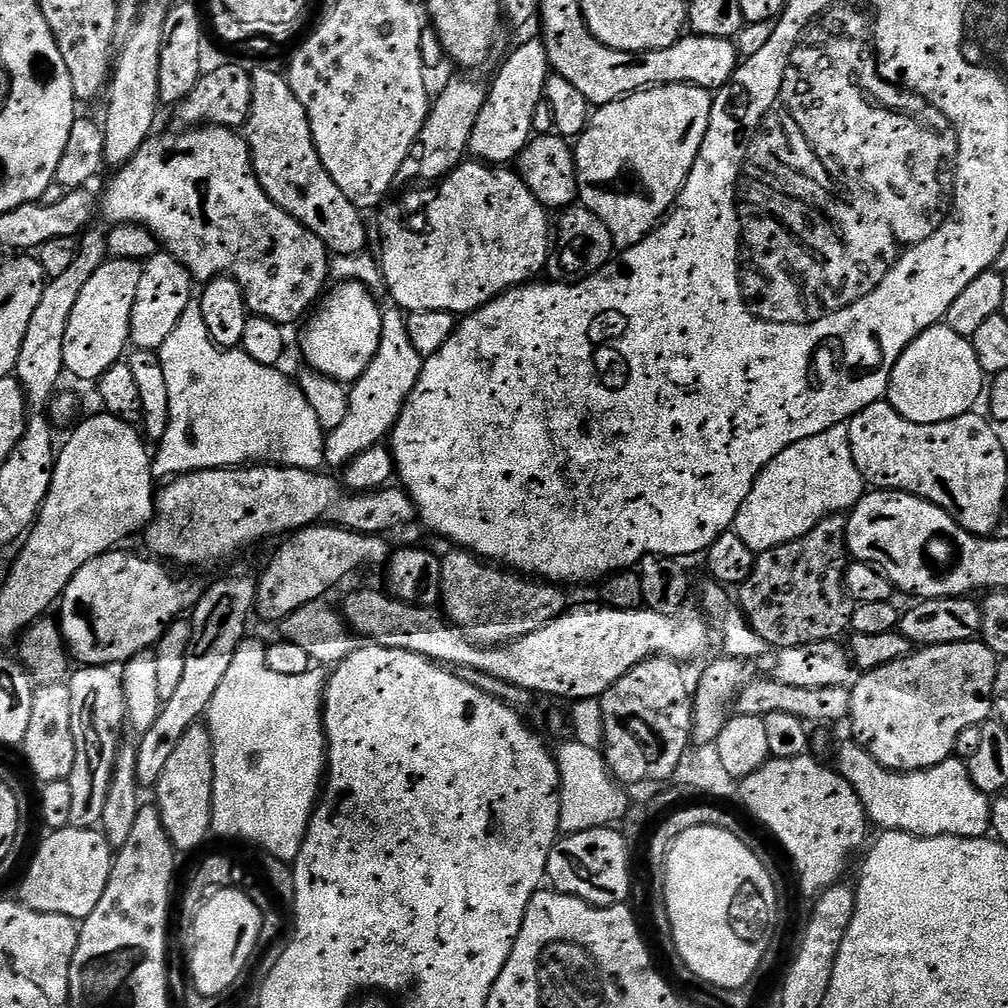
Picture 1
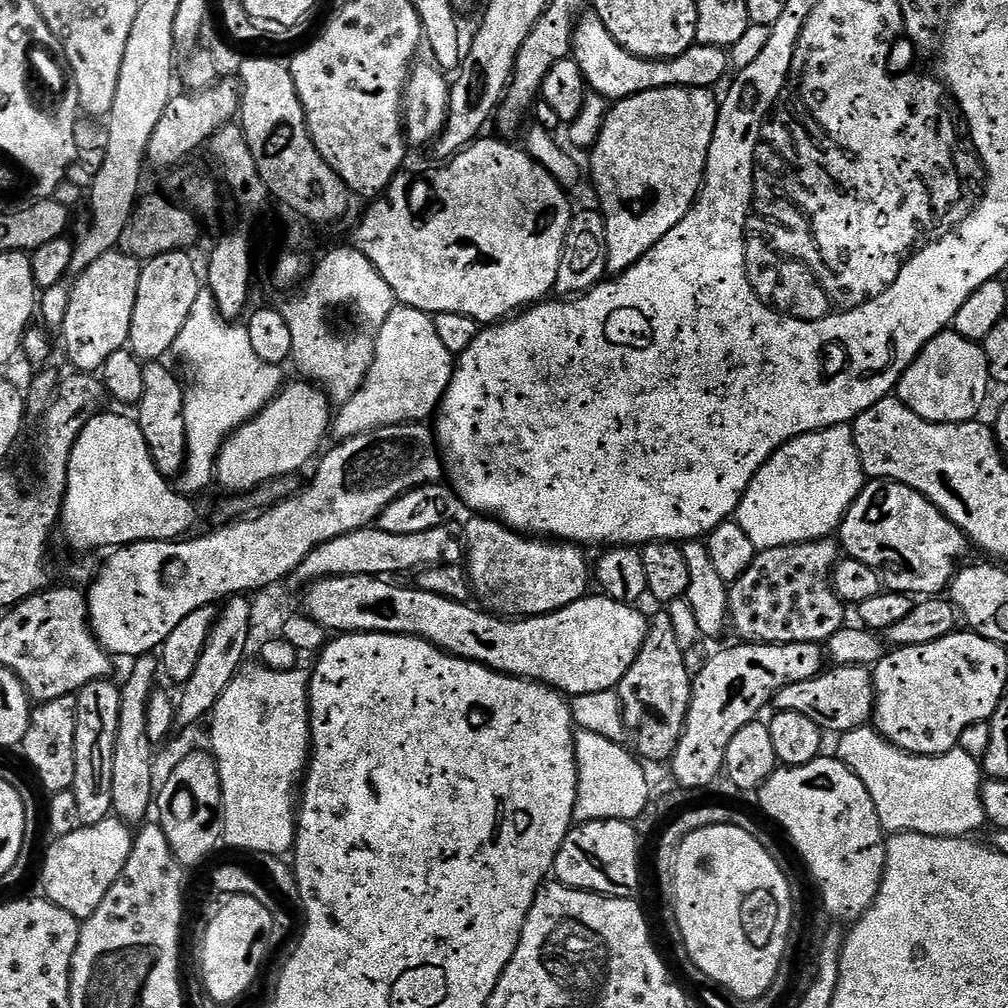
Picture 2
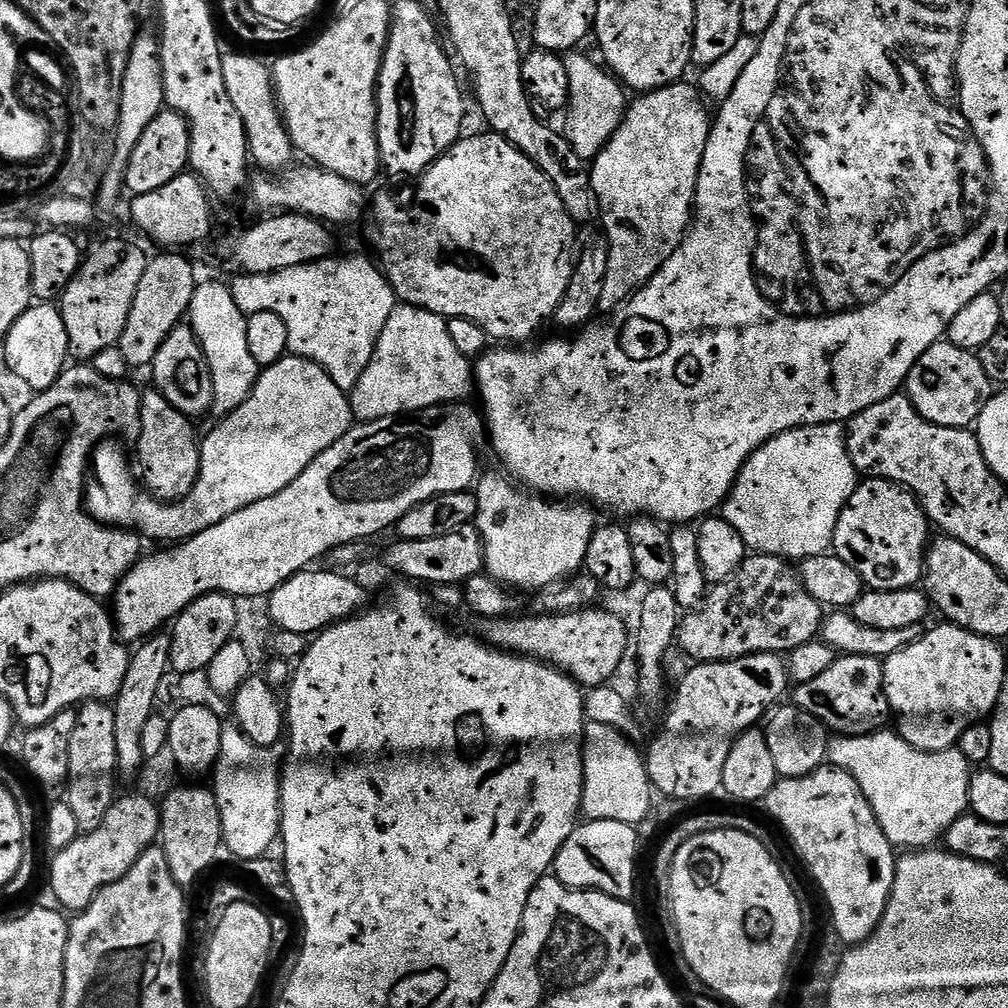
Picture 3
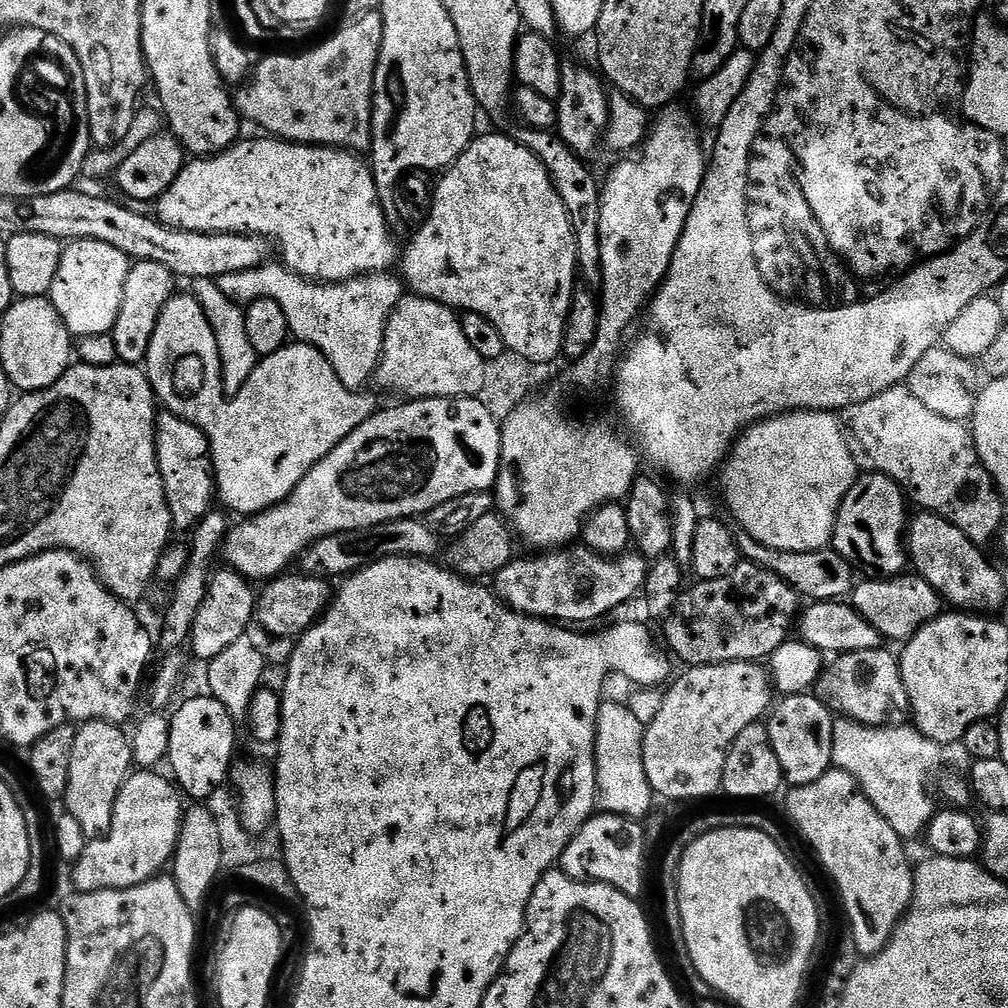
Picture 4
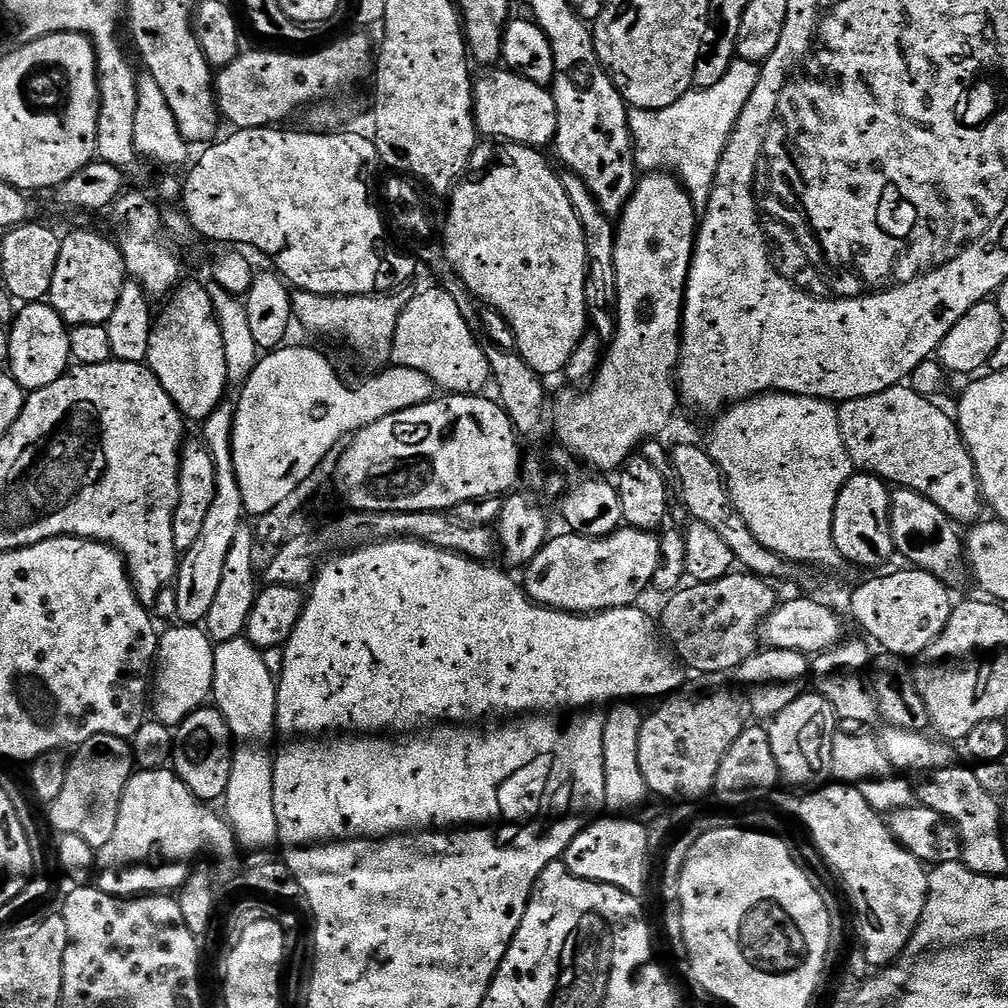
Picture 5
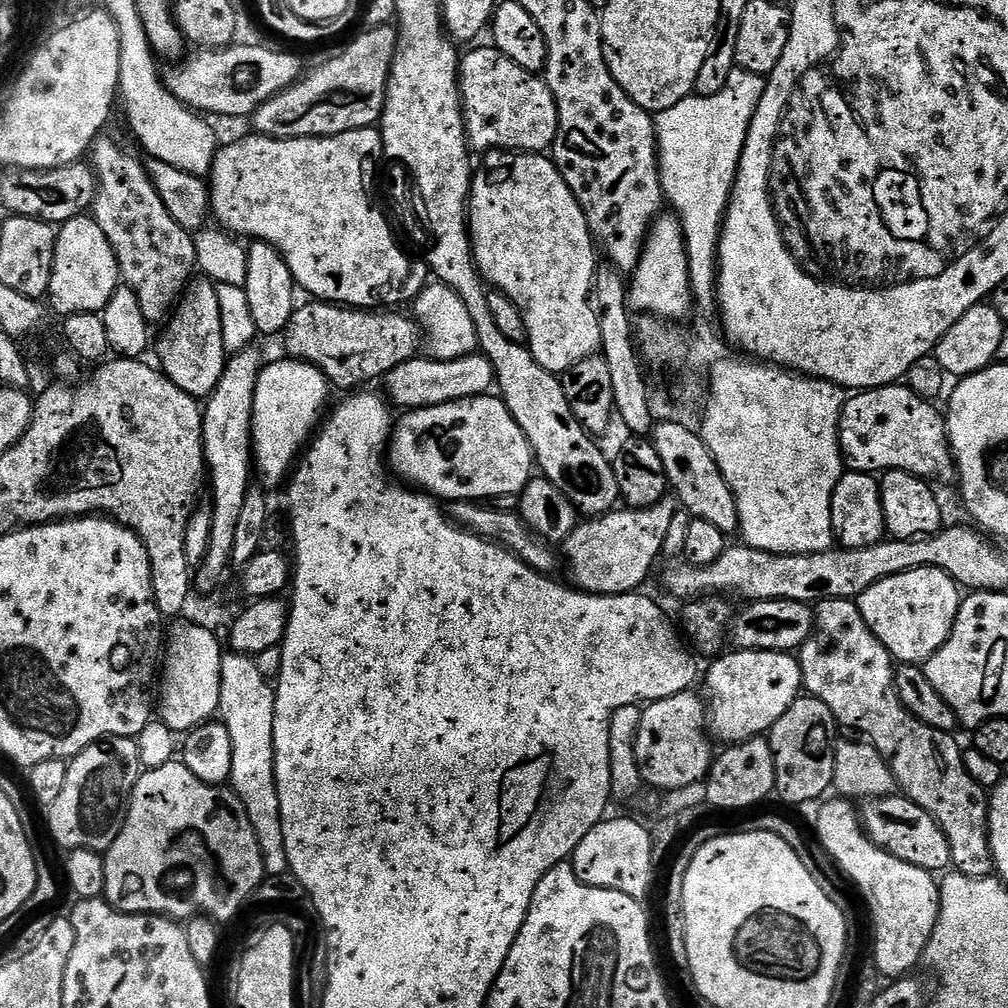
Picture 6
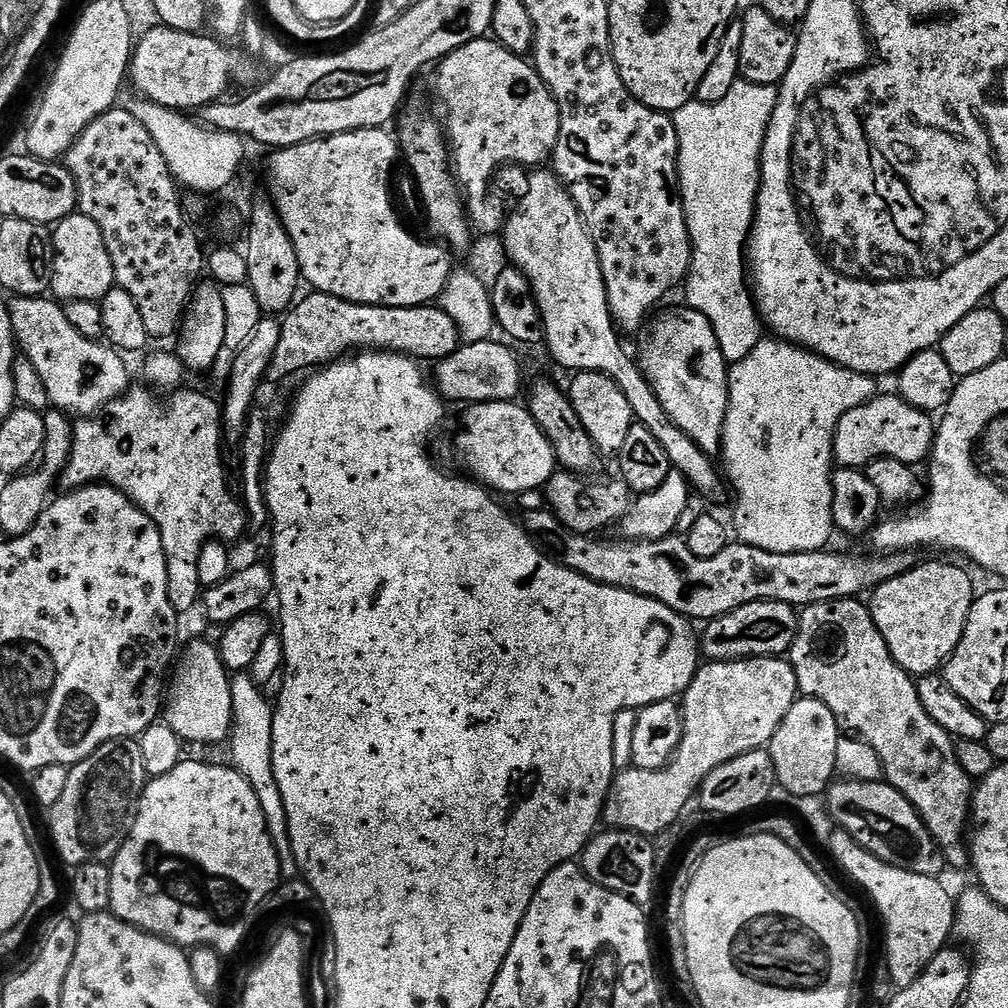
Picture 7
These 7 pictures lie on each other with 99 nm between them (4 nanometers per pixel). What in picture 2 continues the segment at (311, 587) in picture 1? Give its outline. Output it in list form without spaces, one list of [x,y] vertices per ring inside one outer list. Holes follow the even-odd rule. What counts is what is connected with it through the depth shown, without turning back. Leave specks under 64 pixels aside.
[[[379,526],[359,528],[357,532],[342,534],[306,554],[295,570],[295,579],[307,586],[313,580],[325,580],[331,576],[379,576],[392,578],[395,572],[412,572],[425,568],[456,566],[462,560],[462,544],[452,537],[448,526],[434,530],[422,530],[422,534],[386,534]]]

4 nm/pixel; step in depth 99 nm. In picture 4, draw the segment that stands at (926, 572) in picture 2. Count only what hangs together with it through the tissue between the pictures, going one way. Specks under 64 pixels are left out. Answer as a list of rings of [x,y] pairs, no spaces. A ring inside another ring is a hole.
[[[864,472],[846,494],[838,510],[836,529],[832,535],[834,550],[852,563],[857,573],[868,578],[899,576],[906,566],[906,529],[910,511],[906,493],[900,485],[880,472]]]

